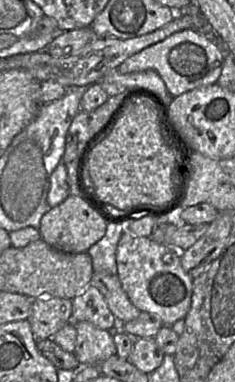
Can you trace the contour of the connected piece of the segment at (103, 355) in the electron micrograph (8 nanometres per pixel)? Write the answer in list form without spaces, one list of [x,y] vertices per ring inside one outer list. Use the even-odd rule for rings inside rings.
[[[78,322],[76,344],[73,353],[80,365],[99,365],[116,355],[113,336],[109,330],[102,330],[89,322]]]

